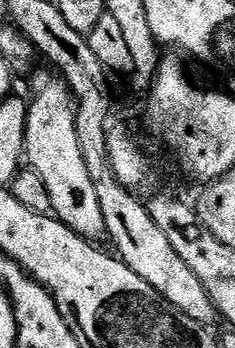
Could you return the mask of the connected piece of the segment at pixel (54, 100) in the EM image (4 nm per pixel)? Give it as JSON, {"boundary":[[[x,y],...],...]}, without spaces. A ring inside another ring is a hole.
{"boundary":[[[40,74],[36,78],[36,86],[40,91],[36,99],[28,102],[28,127],[24,133],[27,165],[36,170],[46,183],[55,217],[83,238],[103,239],[106,231],[102,207],[98,205],[98,196],[94,193],[94,180],[90,172],[86,172],[86,160],[82,160],[82,148],[76,131],[76,100],[59,77]]]}

